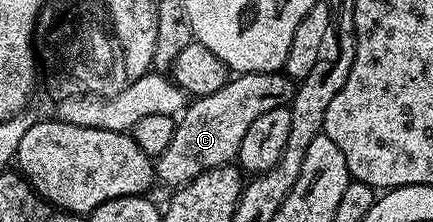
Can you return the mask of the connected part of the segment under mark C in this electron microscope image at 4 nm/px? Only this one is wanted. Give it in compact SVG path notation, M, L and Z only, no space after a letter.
M282 70L243 72L227 80L216 94L191 99L177 117L168 150L154 160L157 179L163 180L170 190L177 190L208 170L237 161L240 142L248 126L267 110L287 107L294 98L295 87L295 81Z

